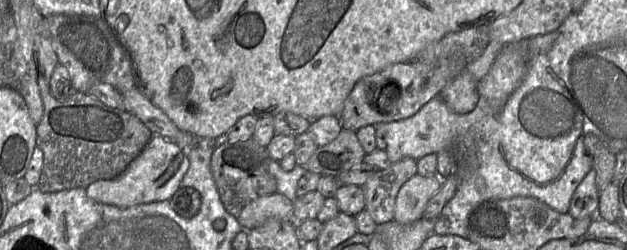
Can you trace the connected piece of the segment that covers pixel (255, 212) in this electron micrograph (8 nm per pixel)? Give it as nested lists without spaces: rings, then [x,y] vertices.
[[[275,192],[248,203],[242,209],[237,220],[243,230],[249,231],[270,218],[293,221],[293,210],[293,202],[284,195]]]

